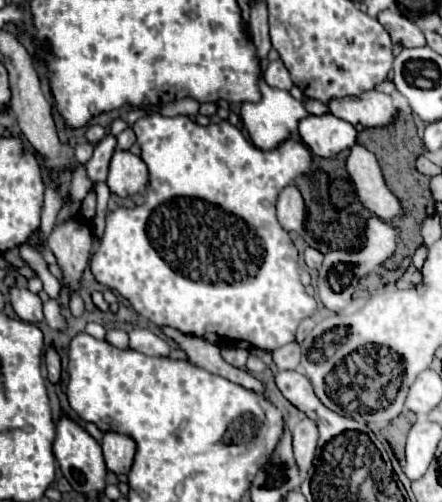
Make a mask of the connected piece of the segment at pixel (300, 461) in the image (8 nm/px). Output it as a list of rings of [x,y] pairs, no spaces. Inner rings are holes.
[[[310,418],[300,420],[294,426],[294,438],[292,438],[292,448],[294,448],[294,458],[300,468],[300,472],[306,472],[312,466],[314,452],[316,452],[316,442],[318,442],[318,428]]]

